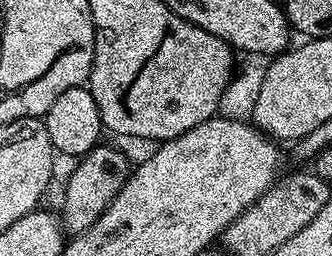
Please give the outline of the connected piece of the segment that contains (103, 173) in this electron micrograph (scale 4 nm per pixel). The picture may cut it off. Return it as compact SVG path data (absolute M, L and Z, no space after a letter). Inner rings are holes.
M98 145L80 160L81 163L69 175L65 183L65 200L61 203L59 218L66 236L81 235L111 205L111 201L123 189L131 174L131 162L117 147Z

